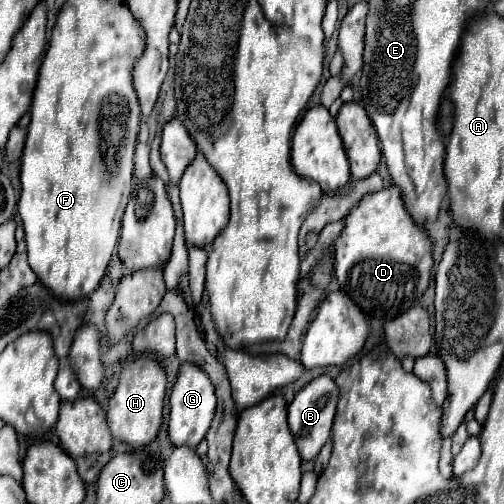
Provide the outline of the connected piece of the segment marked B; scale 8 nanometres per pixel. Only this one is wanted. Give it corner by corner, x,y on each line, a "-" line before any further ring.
318,376
312,382
308,382
288,406
288,426
292,430
302,460
314,460
322,450
322,446
328,442
336,414
336,402
338,402
338,388
334,380
330,376

